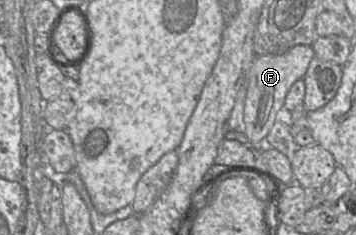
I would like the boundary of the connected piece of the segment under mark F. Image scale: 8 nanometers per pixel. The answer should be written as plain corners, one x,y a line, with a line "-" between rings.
296,45
281,54
256,56
249,71
246,93
243,132
254,144
263,144
264,138
278,119
291,86
303,79
311,60
315,57
312,45

